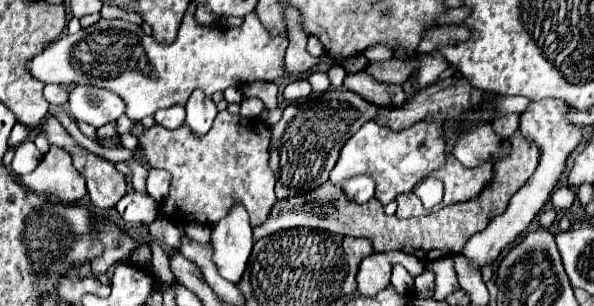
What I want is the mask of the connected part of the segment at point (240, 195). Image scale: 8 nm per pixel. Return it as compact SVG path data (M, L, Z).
M219 111L213 127L205 135L193 135L193 131L189 131L189 127L185 127L185 125L169 131L157 123L139 135L141 159L149 167L165 169L171 173L169 195L163 199L161 211L167 217L173 217L175 221L179 221L179 217L181 217L181 219L195 221L201 225L217 223L221 217L227 215L227 211L235 203L249 205L249 217L251 217L253 227L257 227L259 223L263 223L267 219L273 203L277 201L275 191L273 191L275 175L269 169L269 143L271 143L271 127L265 121L245 119L241 115L231 115L229 111Z

